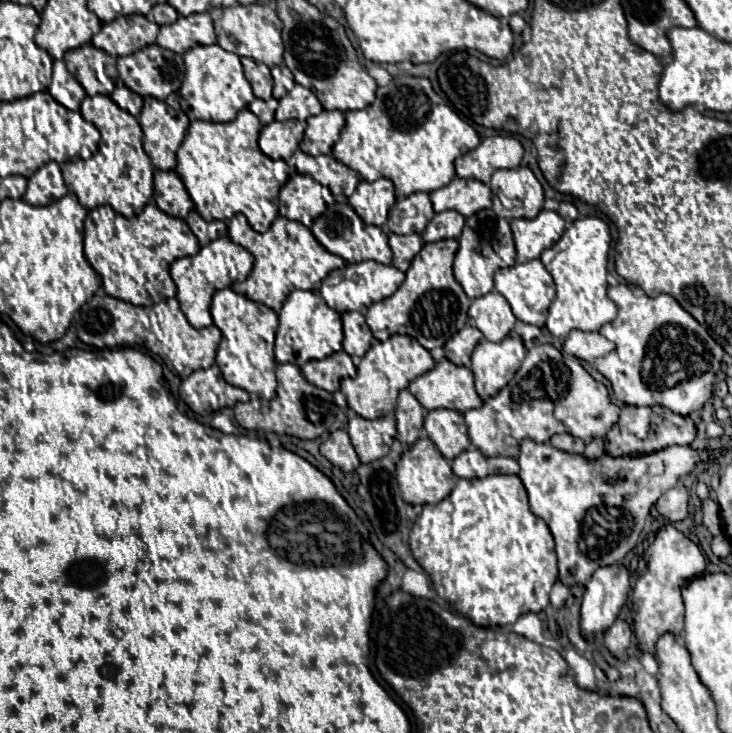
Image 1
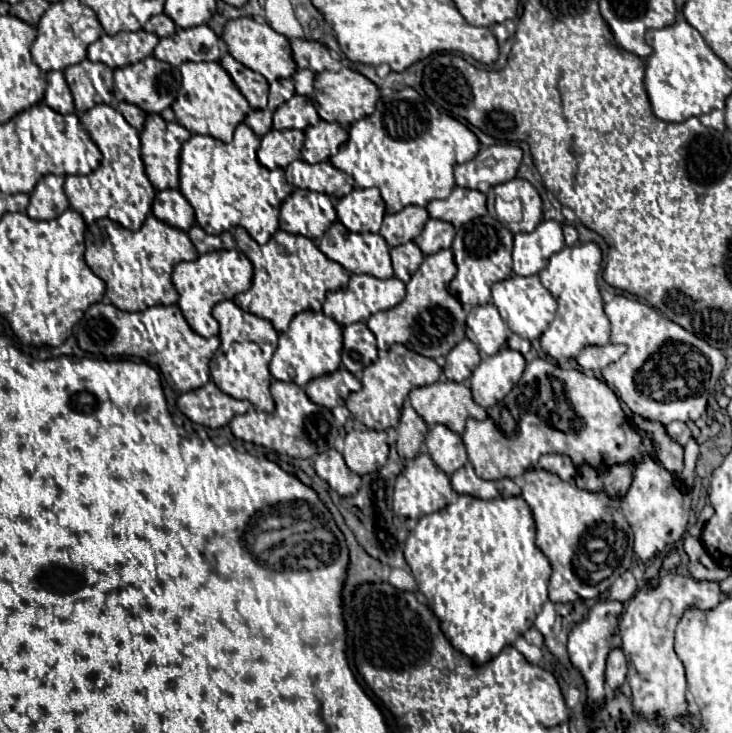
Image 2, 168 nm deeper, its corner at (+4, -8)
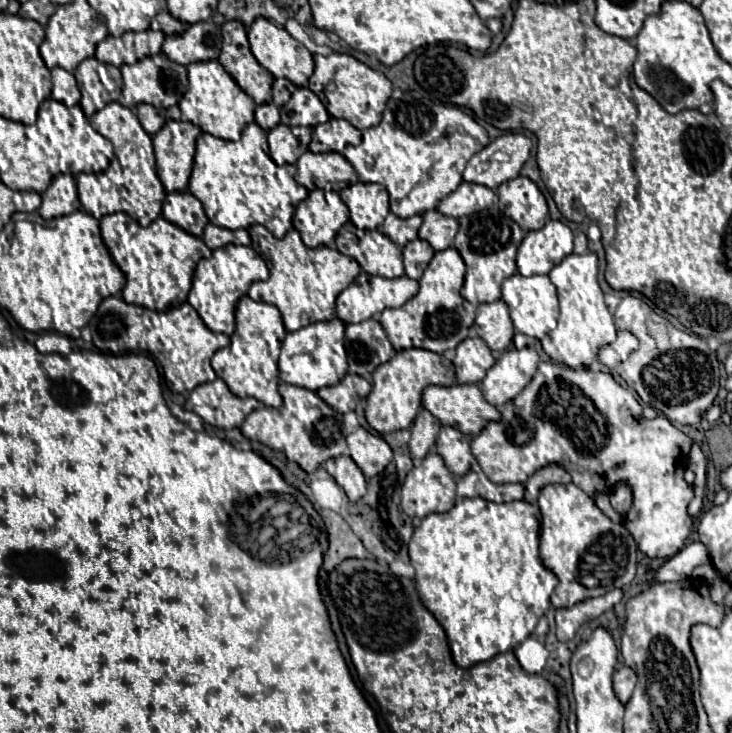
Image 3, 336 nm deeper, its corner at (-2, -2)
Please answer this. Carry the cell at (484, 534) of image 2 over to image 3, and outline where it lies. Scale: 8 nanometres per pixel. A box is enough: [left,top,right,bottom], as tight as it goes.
[410,497,558,669]

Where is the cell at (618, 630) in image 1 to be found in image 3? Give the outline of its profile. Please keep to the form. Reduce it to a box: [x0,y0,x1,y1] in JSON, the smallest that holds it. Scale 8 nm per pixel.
[614,665,636,703]

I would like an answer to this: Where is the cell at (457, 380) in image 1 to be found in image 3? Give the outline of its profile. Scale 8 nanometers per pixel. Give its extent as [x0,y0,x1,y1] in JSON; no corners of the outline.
[422,385,500,435]

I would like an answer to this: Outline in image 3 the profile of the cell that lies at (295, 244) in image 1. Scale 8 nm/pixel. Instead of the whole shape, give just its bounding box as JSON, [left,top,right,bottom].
[248,225,360,331]

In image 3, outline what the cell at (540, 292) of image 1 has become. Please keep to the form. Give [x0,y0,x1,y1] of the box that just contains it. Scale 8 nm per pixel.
[502,273,558,339]

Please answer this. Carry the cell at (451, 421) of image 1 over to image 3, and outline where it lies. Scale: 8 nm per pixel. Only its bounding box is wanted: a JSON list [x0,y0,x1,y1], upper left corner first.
[436,427,472,475]

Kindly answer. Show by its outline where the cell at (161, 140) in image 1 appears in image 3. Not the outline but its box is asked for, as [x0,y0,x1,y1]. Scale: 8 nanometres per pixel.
[152,121,200,191]

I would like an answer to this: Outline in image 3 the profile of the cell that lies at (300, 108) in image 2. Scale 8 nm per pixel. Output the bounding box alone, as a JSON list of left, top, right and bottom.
[280,87,330,127]

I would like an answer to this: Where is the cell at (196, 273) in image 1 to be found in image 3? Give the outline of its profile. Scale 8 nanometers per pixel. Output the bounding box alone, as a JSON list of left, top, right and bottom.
[188,245,268,335]

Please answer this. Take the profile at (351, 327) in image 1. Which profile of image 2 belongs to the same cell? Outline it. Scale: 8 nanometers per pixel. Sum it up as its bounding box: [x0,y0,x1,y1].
[342,323,378,375]

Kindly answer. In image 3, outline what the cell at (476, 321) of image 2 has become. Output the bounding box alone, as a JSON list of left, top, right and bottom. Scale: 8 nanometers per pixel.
[474,301,518,351]

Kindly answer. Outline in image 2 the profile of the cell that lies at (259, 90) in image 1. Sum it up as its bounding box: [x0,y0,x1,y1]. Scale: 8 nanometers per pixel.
[220,53,268,109]

